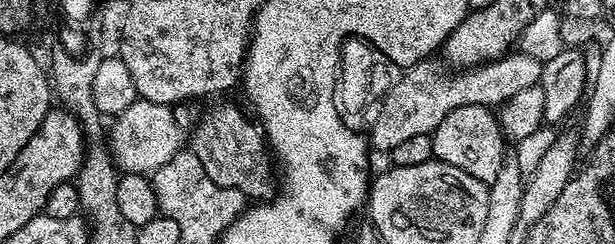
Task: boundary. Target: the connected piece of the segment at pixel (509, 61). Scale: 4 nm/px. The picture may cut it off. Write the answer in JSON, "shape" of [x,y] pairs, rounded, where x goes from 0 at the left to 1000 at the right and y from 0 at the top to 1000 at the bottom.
{"shape":[[[846,209],[829,213],[810,250],[772,266],[766,283],[743,295],[712,250],[693,242],[678,266],[663,270],[655,324],[636,357],[631,402],[618,422],[608,512],[597,549],[608,615],[634,619],[647,602],[649,586],[670,570],[673,553],[689,545],[701,553],[707,520],[714,520],[714,504],[720,504],[720,488],[727,488],[727,471],[740,455],[740,439],[761,430],[813,439],[837,389],[844,389],[844,373],[880,340],[883,254]]]}

